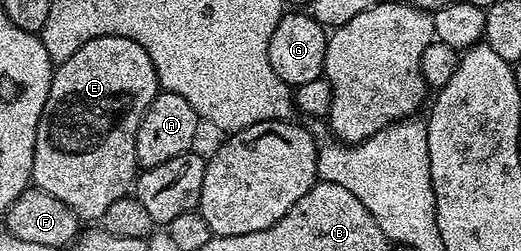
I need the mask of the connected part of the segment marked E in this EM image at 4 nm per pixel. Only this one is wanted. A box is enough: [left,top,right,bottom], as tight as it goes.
[32,37,161,220]

